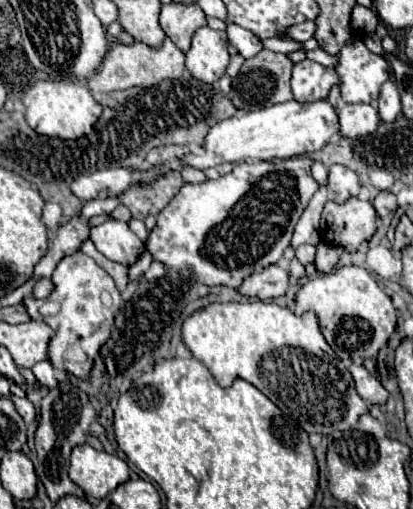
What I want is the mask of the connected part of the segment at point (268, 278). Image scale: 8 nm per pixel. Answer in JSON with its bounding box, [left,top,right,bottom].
[240,265,290,299]

